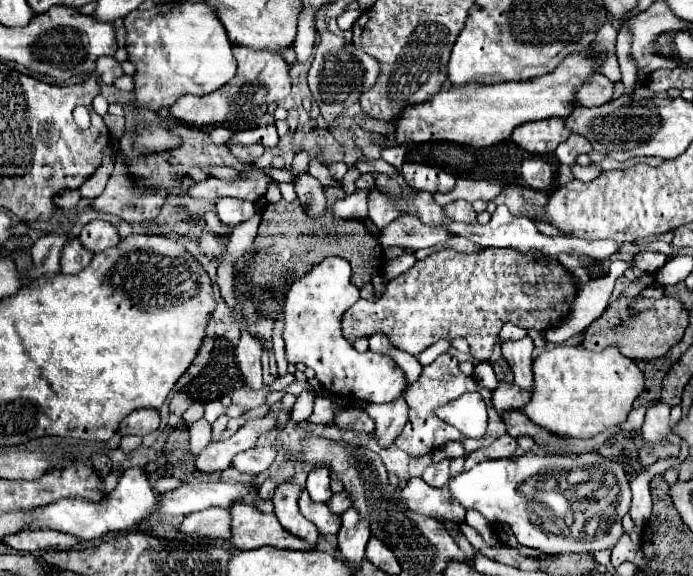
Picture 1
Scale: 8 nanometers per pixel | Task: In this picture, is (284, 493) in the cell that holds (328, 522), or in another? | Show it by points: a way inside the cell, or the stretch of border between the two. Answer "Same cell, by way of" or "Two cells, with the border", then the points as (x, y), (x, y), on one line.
Two cells, with the border (303, 489), (297, 502), (300, 513), (308, 521), (316, 525), (320, 535)

